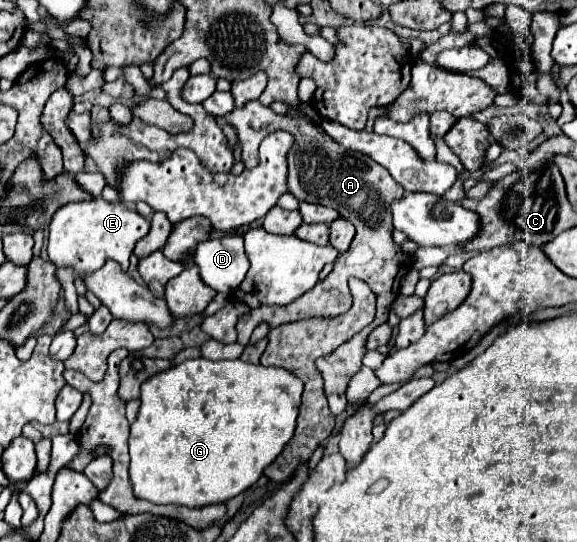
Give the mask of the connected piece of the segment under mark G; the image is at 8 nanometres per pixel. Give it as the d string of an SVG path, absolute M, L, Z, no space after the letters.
M186 360L182 364L176 364L164 372L158 372L156 376L152 376L150 380L146 380L142 384L142 396L140 396L140 412L136 422L130 426L130 438L128 438L128 446L130 446L130 484L134 490L134 496L140 500L150 500L154 504L178 504L178 506L188 506L188 508L196 508L196 506L208 506L208 504L224 504L230 498L238 496L240 492L248 490L260 476L262 470L282 452L282 448L286 446L286 442L292 438L294 428L296 428L296 416L298 416L298 406L300 406L300 394L302 394L302 382L290 374L284 368L266 368L266 366L256 366L256 364L248 364L242 360L220 360L220 362L212 362L212 360Z

